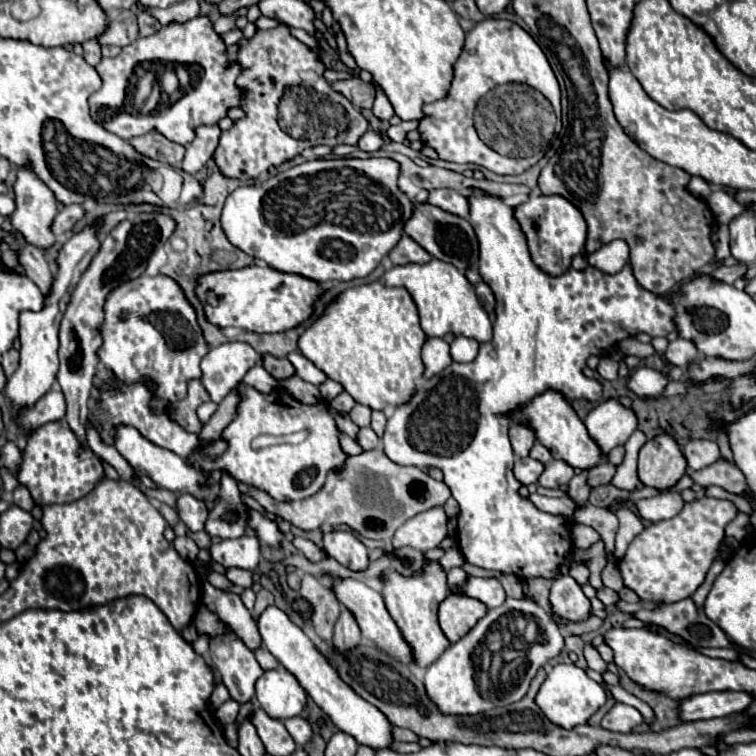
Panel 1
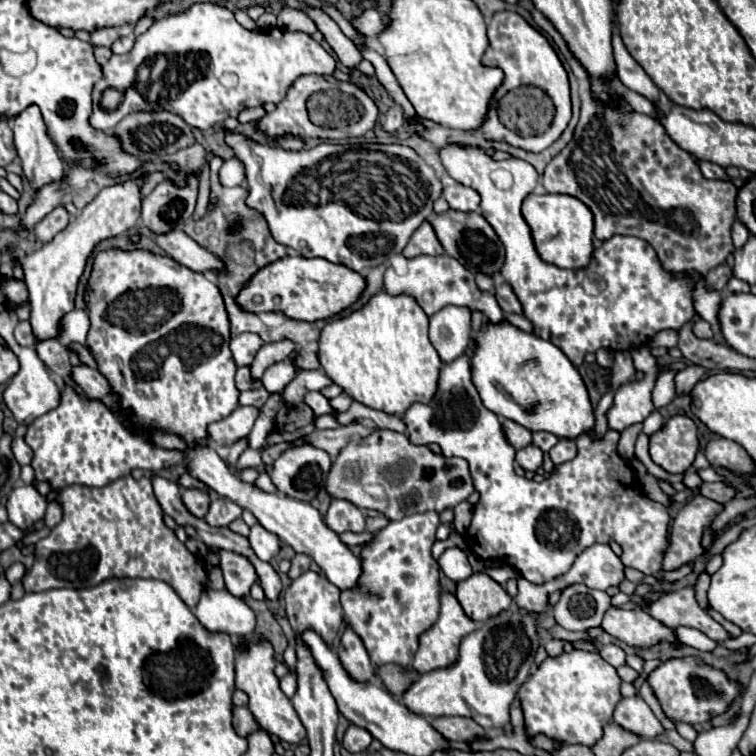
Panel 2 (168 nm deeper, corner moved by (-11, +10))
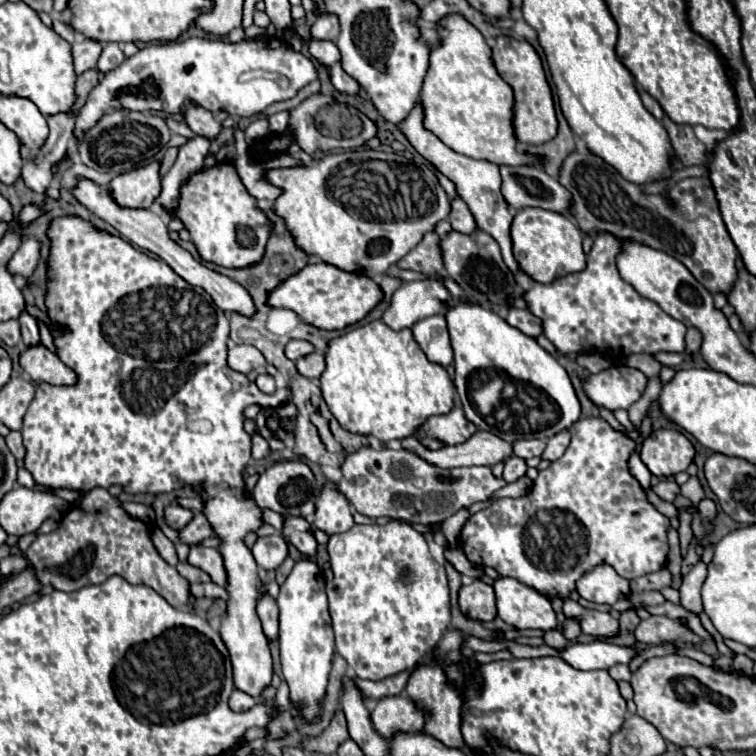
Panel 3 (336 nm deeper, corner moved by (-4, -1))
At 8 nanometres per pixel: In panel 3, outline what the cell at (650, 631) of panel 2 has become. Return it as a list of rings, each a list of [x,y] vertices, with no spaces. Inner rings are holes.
[[[566,599],[564,601],[564,615],[568,619],[576,619],[580,623],[582,633],[600,635],[600,637],[608,637],[608,635],[618,633],[618,621],[610,613],[596,611],[596,609],[586,609],[578,601]]]

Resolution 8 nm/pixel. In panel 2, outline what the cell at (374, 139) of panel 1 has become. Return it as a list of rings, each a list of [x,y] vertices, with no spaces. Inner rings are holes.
[[[401,106],[389,108],[389,112],[381,118],[381,124],[383,124],[383,130],[385,132],[399,130],[403,126],[403,110],[401,110]]]

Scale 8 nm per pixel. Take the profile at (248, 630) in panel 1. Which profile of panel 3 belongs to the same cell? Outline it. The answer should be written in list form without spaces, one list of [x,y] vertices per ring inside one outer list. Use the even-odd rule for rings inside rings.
[[[192,545],[190,547],[190,557],[188,563],[206,571],[214,583],[218,585],[226,585],[226,571],[224,571],[224,563],[222,563],[222,555],[218,549],[212,547],[204,547],[204,545]]]

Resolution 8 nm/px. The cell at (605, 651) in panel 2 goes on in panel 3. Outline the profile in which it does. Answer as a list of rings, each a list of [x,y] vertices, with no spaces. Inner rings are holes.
[[[614,665],[614,667],[608,669],[608,673],[616,681],[630,681],[630,675],[632,675],[630,669],[628,669],[628,665]]]

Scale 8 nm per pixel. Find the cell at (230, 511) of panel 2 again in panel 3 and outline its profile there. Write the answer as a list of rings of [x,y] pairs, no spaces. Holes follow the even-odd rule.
[[[194,509],[194,517],[192,521],[178,531],[178,539],[180,543],[186,543],[186,545],[194,545],[194,543],[200,543],[204,541],[206,537],[212,535],[212,527],[208,523],[208,519],[204,519],[204,515],[200,511]]]

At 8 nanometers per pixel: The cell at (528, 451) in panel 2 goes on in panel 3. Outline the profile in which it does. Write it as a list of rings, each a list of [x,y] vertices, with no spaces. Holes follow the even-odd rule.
[[[512,455],[506,463],[504,463],[504,473],[502,473],[502,479],[506,481],[506,483],[512,483],[512,481],[516,481],[516,479],[520,479],[524,473],[526,473],[526,463],[520,459],[520,457],[516,457],[516,455]]]

